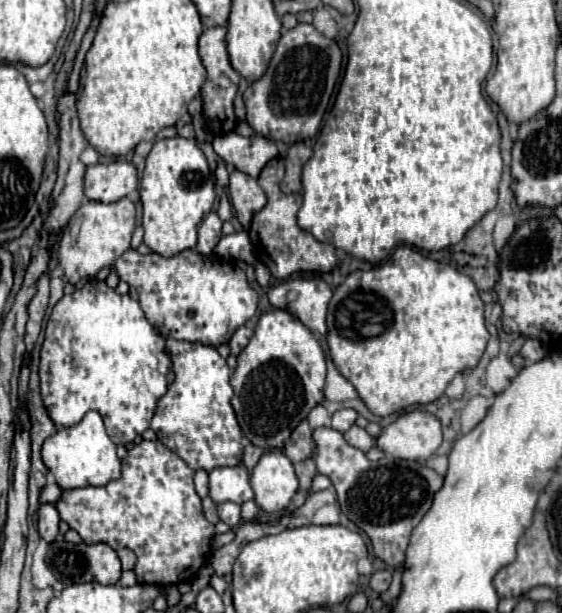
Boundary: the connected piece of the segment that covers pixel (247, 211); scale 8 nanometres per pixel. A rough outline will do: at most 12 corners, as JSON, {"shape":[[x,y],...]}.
{"shape":[[231,171],[229,197],[249,229],[267,195],[241,171]]}

